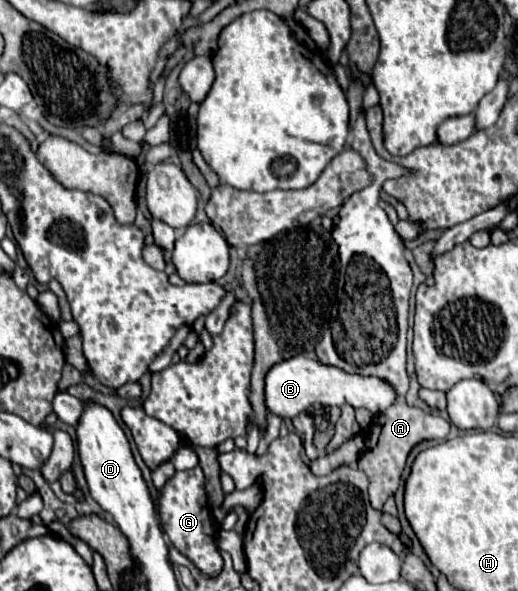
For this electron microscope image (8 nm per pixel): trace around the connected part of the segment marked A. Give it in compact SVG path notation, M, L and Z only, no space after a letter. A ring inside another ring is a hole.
M398 400L396 404L392 404L384 414L378 416L378 420L374 418L374 424L380 428L378 438L370 440L370 444L366 444L364 454L358 460L360 470L364 470L370 478L370 504L376 510L382 510L382 504L386 502L388 496L394 494L394 490L400 484L402 478L402 470L406 466L406 458L410 454L410 450L426 438L446 438L448 436L448 422L440 416L432 416L432 414L424 414L420 408L408 406L404 400Z

